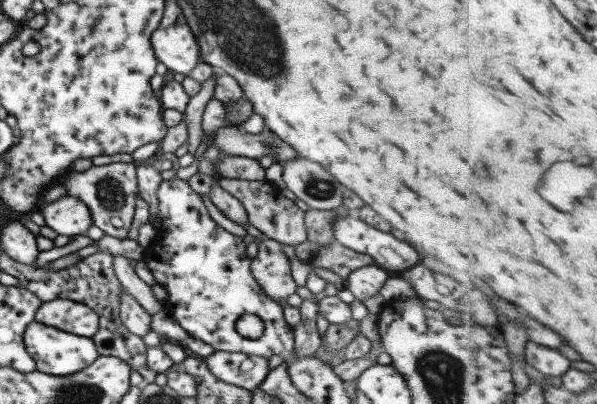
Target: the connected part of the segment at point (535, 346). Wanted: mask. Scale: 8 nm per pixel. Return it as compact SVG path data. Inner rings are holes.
M529 341L527 347L528 362L547 376L564 377L573 369L573 360L559 349L554 349L537 341Z

